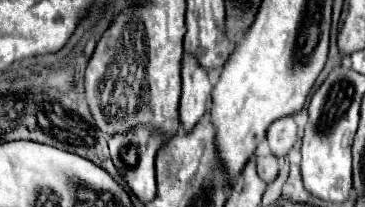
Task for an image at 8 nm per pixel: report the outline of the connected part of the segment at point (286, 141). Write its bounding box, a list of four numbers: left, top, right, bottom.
[266,115,296,159]

